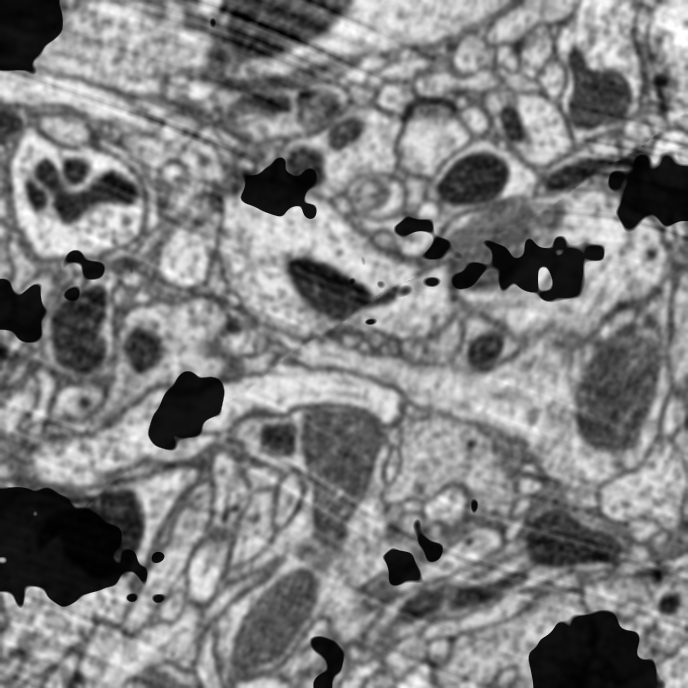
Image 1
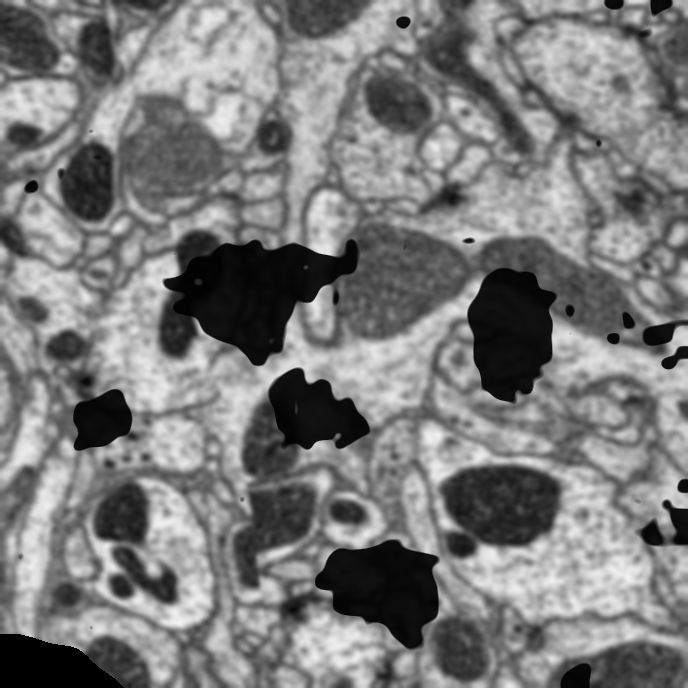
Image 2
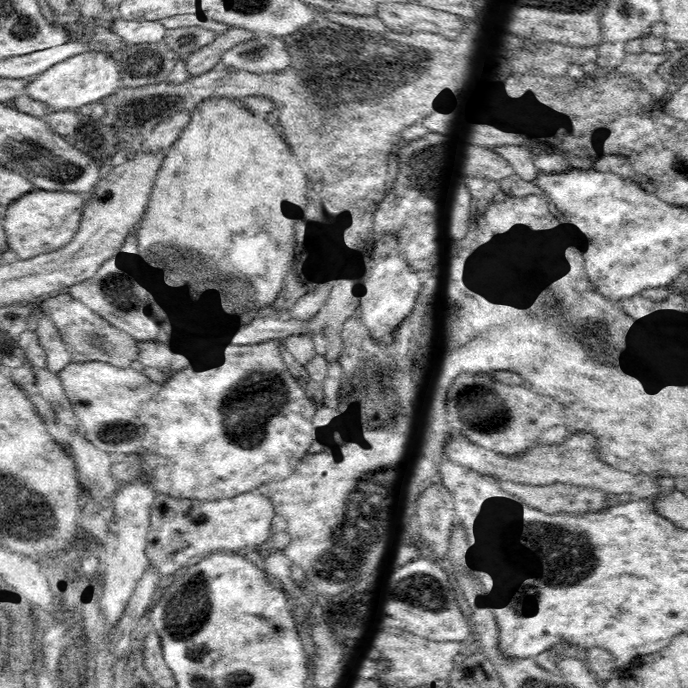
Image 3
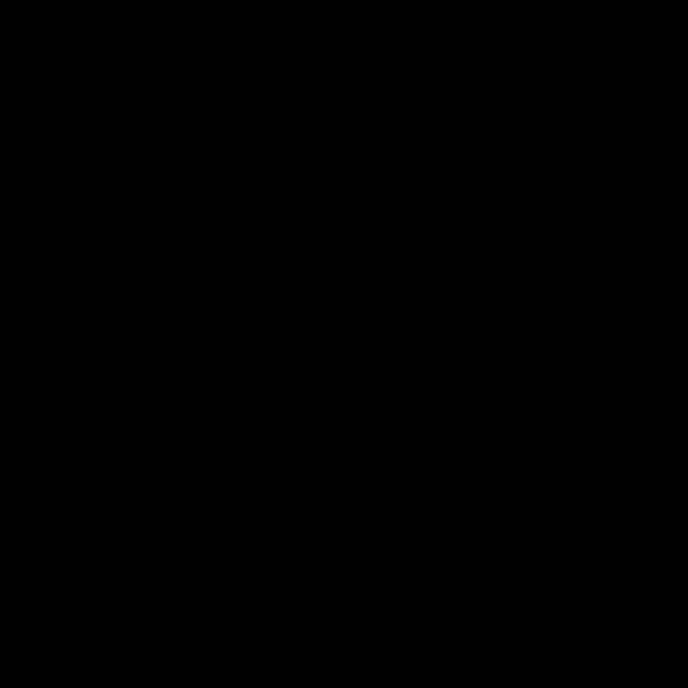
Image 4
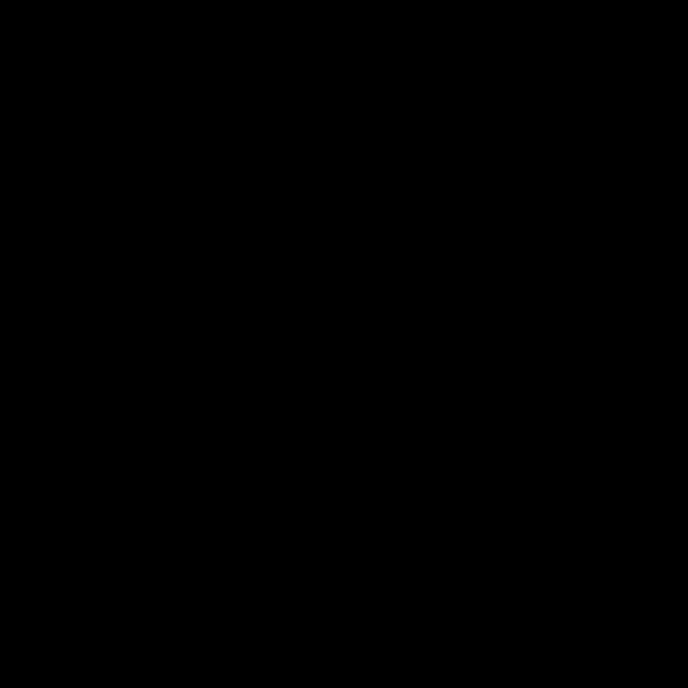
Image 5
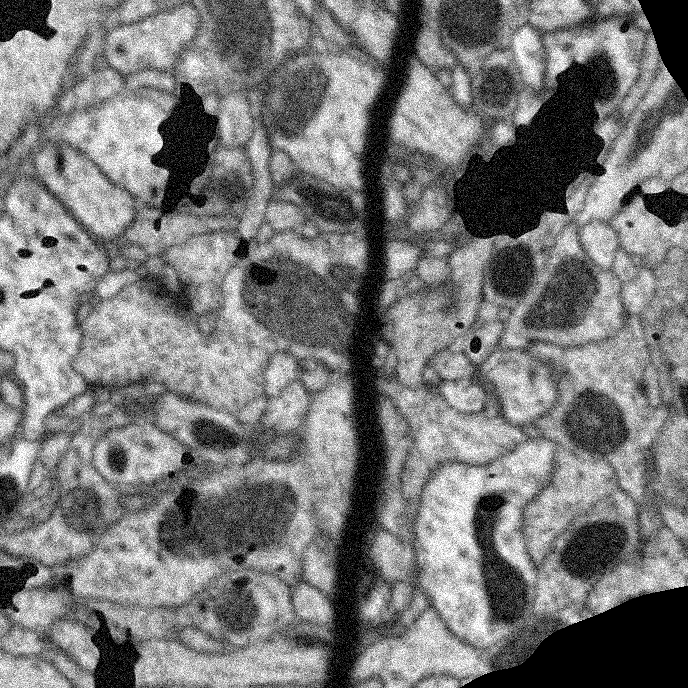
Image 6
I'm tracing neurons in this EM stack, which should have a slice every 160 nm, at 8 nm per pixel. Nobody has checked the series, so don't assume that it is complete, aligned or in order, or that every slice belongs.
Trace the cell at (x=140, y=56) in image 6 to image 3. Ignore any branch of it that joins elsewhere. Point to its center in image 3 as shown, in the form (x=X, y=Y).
(x=105, y=394)

